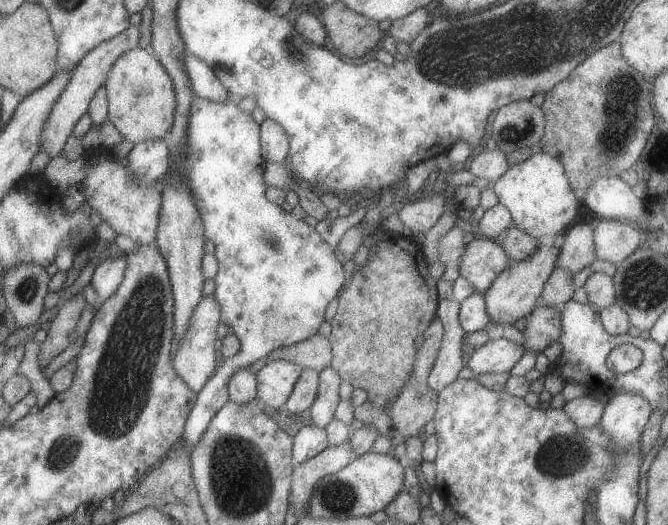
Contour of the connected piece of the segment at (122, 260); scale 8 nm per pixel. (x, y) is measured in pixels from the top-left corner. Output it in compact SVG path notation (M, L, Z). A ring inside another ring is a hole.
M120 252L120 256L102 260L94 268L89 283L92 284L101 300L106 300L116 294L116 290L120 288L121 280L124 280L127 264L128 254Z

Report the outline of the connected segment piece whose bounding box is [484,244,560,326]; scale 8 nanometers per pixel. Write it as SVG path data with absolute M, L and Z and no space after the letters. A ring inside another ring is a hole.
M538 246L538 250L528 256L522 262L511 262L510 268L506 268L492 286L484 293L486 310L490 317L490 324L502 325L514 324L515 321L528 318L536 308L536 302L542 296L544 284L552 271L557 267L557 258L560 250L556 246Z

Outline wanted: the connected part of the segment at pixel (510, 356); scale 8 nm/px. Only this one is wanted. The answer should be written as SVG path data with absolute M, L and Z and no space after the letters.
M505 337L490 339L485 345L472 349L467 366L476 376L486 373L510 373L525 351L525 347Z

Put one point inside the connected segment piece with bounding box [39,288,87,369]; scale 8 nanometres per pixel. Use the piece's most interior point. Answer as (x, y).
(65, 322)

